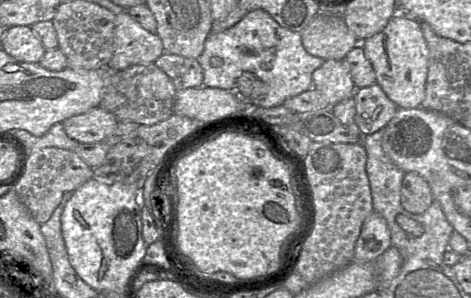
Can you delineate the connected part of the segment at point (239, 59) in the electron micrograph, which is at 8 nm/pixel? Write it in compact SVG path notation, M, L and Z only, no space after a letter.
M257 9L248 13L234 27L222 33L211 33L197 61L203 70L203 86L208 88L235 91L236 81L243 73L254 74L269 86L269 91L263 100L252 104L271 108L311 89L312 74L325 59L305 50L300 32L283 28L267 12Z

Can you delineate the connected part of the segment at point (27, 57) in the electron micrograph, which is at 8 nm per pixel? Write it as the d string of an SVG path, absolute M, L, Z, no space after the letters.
M29 26L7 28L1 39L2 49L17 61L39 63L46 49Z

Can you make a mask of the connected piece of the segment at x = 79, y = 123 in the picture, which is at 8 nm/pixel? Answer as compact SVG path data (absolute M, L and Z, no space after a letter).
M99 107L62 122L66 134L80 144L105 142L118 124L113 114Z

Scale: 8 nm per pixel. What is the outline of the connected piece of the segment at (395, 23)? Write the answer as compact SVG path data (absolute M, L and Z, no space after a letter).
M396 13L383 30L360 43L375 71L376 83L388 98L398 108L420 107L425 98L429 50L419 21L409 15Z

